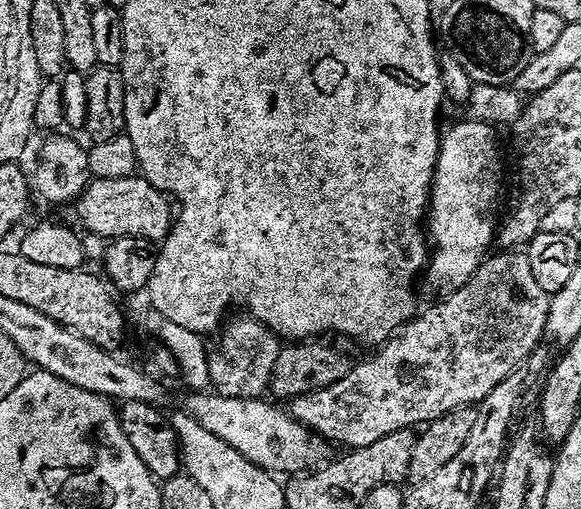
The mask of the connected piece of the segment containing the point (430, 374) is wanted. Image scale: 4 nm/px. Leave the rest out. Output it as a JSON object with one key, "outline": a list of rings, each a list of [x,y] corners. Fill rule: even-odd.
{"outline":[[[497,250],[486,255],[482,259],[481,265],[475,270],[475,274],[471,274],[469,281],[462,288],[452,289],[448,295],[449,297],[442,304],[427,309],[425,313],[422,311],[410,320],[404,328],[390,336],[384,344],[374,351],[377,353],[370,360],[365,360],[362,364],[354,363],[348,374],[339,378],[339,382],[333,382],[331,386],[308,392],[303,396],[296,396],[291,402],[291,414],[302,424],[309,425],[318,436],[325,437],[334,445],[346,444],[344,447],[352,450],[363,446],[371,446],[371,442],[379,442],[379,438],[383,438],[383,434],[391,434],[395,430],[403,430],[404,428],[416,429],[418,426],[430,424],[435,418],[439,418],[456,408],[468,408],[480,404],[483,398],[487,398],[487,394],[491,394],[491,390],[495,390],[495,386],[499,386],[499,382],[503,382],[503,378],[507,378],[507,374],[517,371],[530,356],[534,355],[536,348],[533,347],[537,343],[542,343],[551,296],[550,293],[543,290],[543,286],[539,286],[539,282],[535,282],[535,274],[531,274],[529,253],[525,250]]]}

